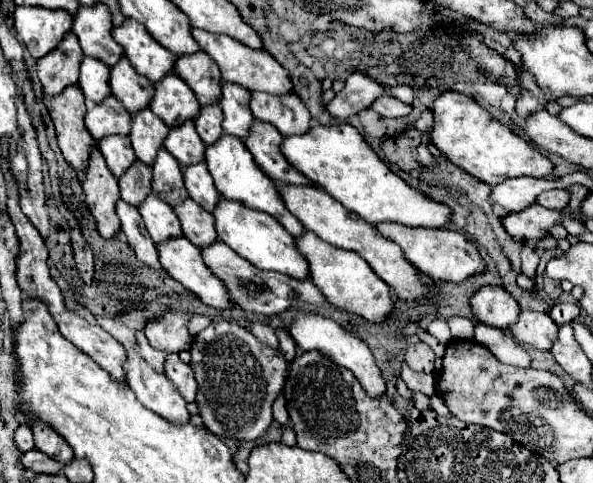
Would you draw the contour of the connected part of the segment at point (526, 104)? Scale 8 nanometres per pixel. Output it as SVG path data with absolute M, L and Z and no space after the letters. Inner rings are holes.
M522 87L522 93L520 93L518 101L516 101L516 111L518 111L520 115L524 115L524 113L532 113L532 111L536 111L536 109L538 109L538 99L536 99L528 89Z

